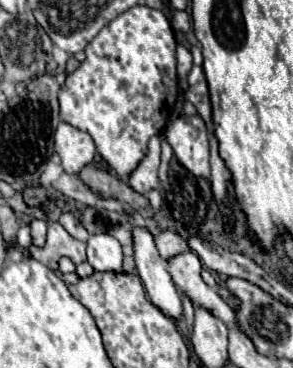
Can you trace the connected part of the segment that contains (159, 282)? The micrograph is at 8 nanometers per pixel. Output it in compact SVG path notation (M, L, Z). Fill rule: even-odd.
M135 223L133 245L135 245L137 273L143 281L149 301L163 315L179 321L183 317L181 295L179 295L179 291L175 291L175 283L171 283L171 275L167 271L167 261L161 259L157 247L153 243L153 235L147 231L147 227Z

